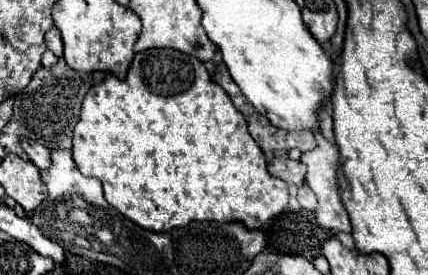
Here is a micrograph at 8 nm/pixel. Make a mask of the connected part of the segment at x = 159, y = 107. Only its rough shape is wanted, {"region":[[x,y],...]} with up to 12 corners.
{"region":[[138,52],[72,158],[134,224],[260,228],[288,184],[206,66]]}

